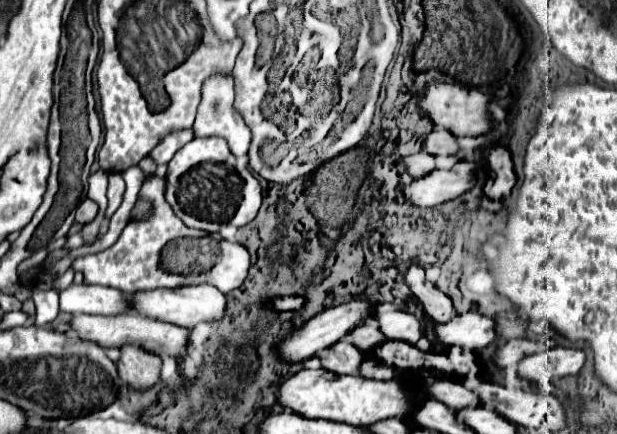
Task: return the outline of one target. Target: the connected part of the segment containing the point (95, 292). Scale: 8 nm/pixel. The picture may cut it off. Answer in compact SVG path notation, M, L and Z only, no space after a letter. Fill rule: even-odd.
M71 283L59 293L59 309L65 313L91 313L91 315L115 315L131 311L127 295L101 285Z

